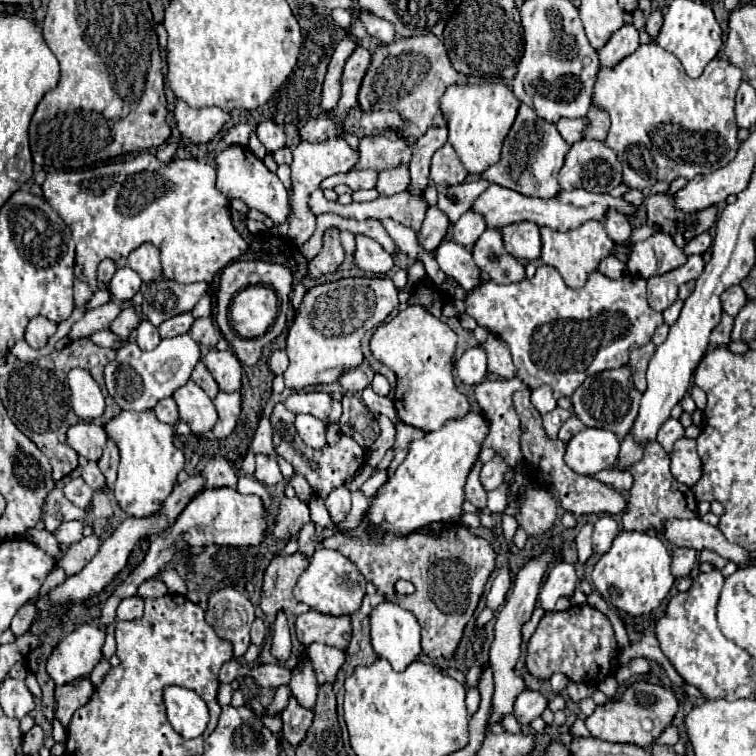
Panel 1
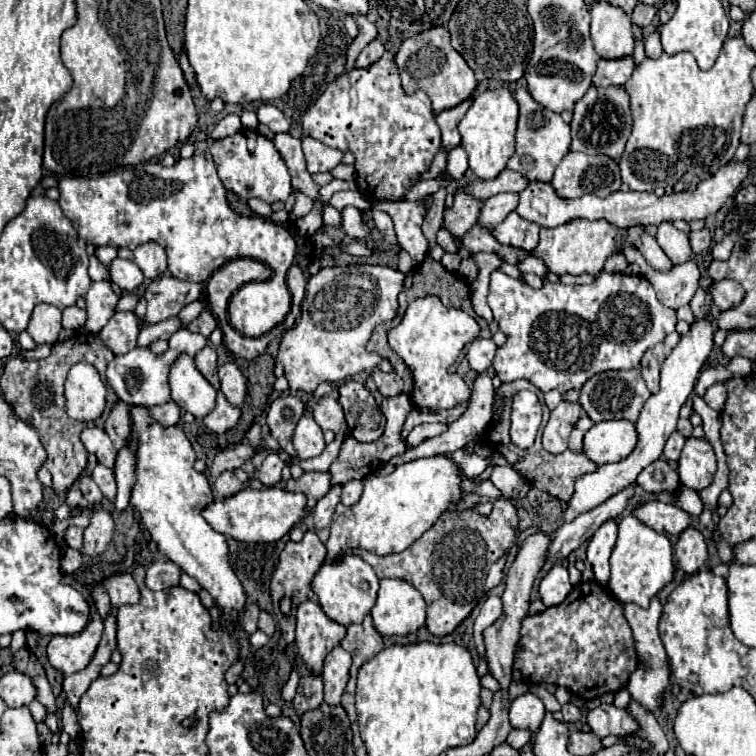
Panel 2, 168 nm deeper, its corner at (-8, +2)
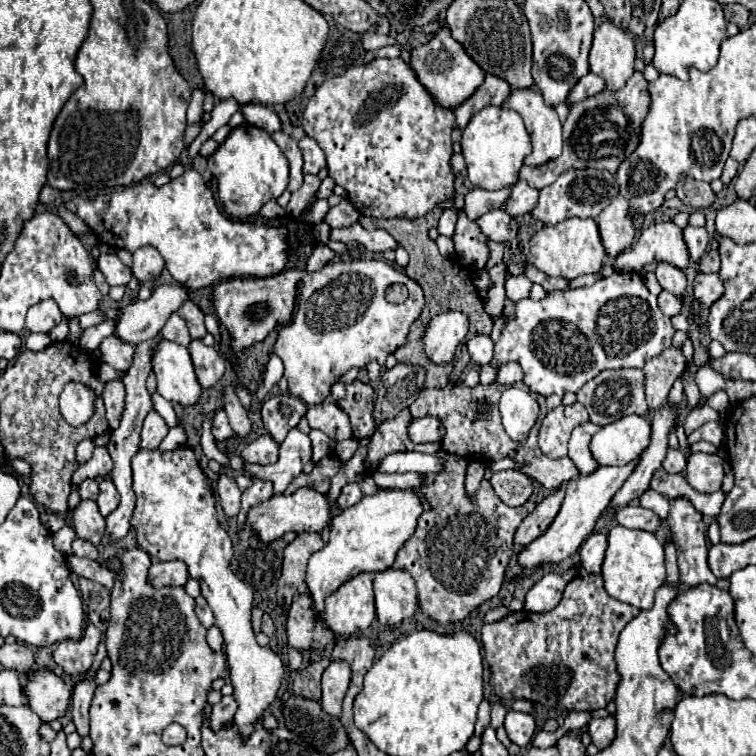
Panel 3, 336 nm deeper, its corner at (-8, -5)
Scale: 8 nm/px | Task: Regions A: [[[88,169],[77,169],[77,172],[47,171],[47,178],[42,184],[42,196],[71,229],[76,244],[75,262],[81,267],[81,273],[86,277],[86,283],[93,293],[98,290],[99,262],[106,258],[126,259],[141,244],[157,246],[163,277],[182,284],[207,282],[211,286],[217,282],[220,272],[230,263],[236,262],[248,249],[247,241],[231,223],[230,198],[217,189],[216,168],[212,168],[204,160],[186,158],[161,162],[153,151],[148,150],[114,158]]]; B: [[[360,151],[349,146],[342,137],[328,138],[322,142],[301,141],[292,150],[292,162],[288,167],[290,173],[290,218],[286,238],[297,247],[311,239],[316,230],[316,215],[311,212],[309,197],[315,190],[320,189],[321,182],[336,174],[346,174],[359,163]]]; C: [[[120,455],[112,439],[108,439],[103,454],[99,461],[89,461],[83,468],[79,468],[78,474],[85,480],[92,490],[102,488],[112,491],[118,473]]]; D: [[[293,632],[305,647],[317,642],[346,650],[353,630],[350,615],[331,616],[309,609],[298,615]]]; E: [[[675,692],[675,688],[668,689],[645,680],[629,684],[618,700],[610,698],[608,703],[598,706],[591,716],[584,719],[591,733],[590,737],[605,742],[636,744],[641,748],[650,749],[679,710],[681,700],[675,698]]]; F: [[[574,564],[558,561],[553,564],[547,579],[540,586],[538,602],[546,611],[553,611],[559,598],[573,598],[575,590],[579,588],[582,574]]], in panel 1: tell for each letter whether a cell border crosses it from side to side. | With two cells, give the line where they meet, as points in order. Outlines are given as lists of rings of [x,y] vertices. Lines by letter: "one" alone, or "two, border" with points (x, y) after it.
A: one
B: one
C: two, border (98, 461), (97, 467), (103, 474), (104, 487)
D: one
E: one
F: one

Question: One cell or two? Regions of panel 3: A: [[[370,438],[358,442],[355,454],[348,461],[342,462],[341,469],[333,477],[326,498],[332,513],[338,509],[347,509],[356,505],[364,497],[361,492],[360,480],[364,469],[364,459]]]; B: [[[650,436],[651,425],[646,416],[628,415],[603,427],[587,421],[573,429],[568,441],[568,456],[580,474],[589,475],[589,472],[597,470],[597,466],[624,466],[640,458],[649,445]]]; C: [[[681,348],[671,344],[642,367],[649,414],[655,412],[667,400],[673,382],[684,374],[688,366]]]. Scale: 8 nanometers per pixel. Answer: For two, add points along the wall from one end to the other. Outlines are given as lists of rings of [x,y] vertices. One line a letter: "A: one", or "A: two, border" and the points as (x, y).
A: two, border (359, 482), (349, 482), (340, 491), (336, 499), (338, 508)
B: two, border (601, 427), (589, 441), (589, 450), (592, 458), (598, 465)
C: one

